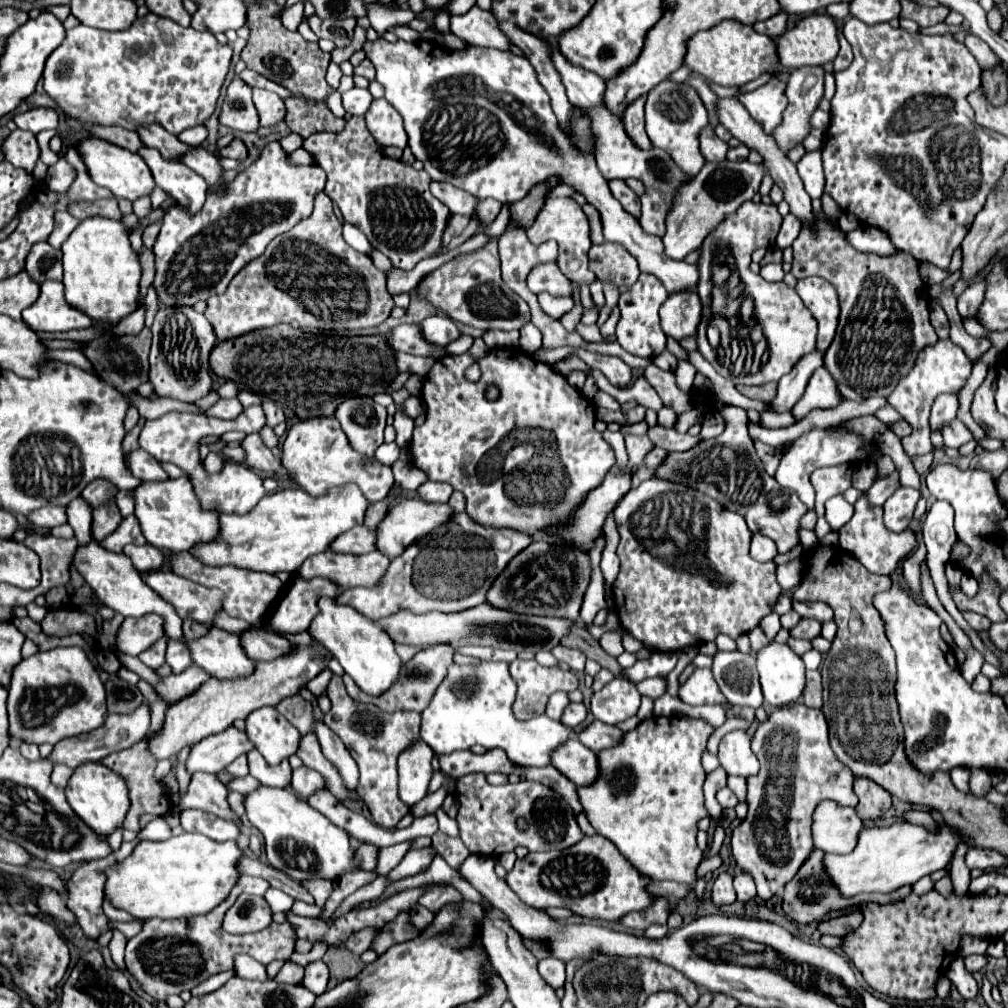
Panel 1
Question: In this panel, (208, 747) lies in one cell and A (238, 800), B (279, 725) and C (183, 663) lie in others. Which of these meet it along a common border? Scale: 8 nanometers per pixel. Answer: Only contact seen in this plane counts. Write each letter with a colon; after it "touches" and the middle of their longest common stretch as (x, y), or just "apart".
A: apart
B: touches (249, 739)
C: apart

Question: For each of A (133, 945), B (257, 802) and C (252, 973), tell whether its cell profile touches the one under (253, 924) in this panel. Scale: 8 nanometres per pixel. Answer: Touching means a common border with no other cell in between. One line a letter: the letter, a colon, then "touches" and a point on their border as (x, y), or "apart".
A: touches (230, 906)
B: apart
C: apart

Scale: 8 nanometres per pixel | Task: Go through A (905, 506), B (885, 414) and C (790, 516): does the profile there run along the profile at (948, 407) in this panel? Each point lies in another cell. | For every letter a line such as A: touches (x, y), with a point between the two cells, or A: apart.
A: apart
B: apart
C: apart

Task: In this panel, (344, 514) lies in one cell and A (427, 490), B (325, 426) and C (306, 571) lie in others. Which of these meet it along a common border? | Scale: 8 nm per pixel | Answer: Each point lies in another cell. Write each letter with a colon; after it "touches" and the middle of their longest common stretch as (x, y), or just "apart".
A: apart
B: touches (334, 488)
C: touches (309, 557)

